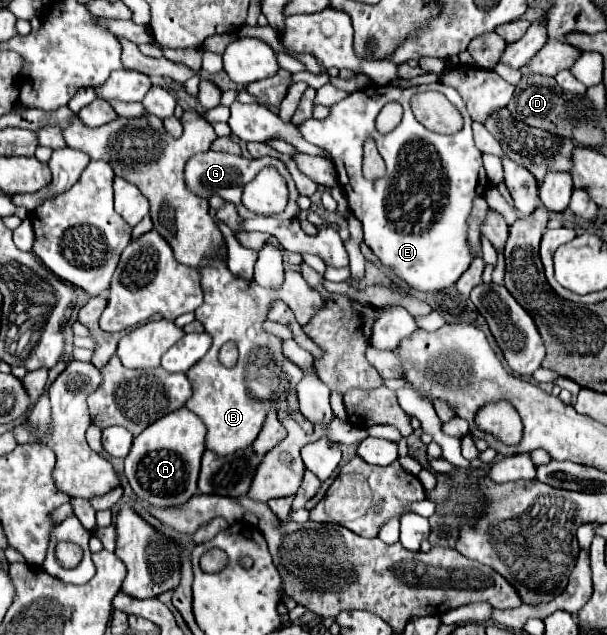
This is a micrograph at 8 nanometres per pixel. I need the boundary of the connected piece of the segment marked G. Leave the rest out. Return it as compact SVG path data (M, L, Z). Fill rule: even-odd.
M207 151L203 155L193 155L189 161L187 161L187 167L185 167L185 181L189 185L189 189L201 197L211 197L211 195L219 195L223 197L225 201L231 201L237 209L239 209L239 215L245 217L245 213L249 213L249 209L241 203L241 195L243 195L243 189L245 185L265 167L265 165L273 165L285 179L287 179L287 185L289 185L289 207L283 211L283 219L293 219L297 217L299 213L299 205L297 205L297 189L295 189L295 183L285 167L283 161L279 159L273 159L273 157L263 157L263 159L245 159L245 157L237 157L237 155L229 155L229 153L217 153L217 151Z

